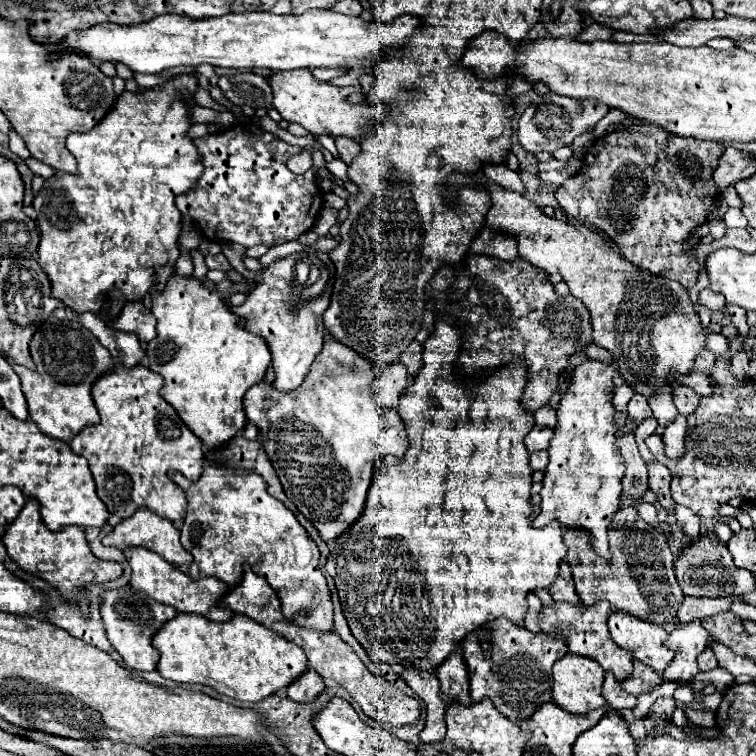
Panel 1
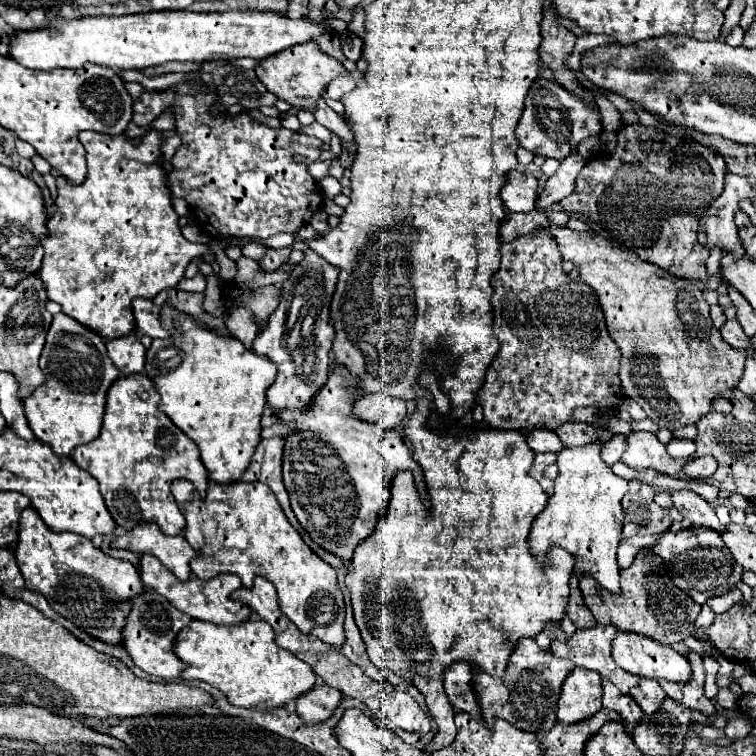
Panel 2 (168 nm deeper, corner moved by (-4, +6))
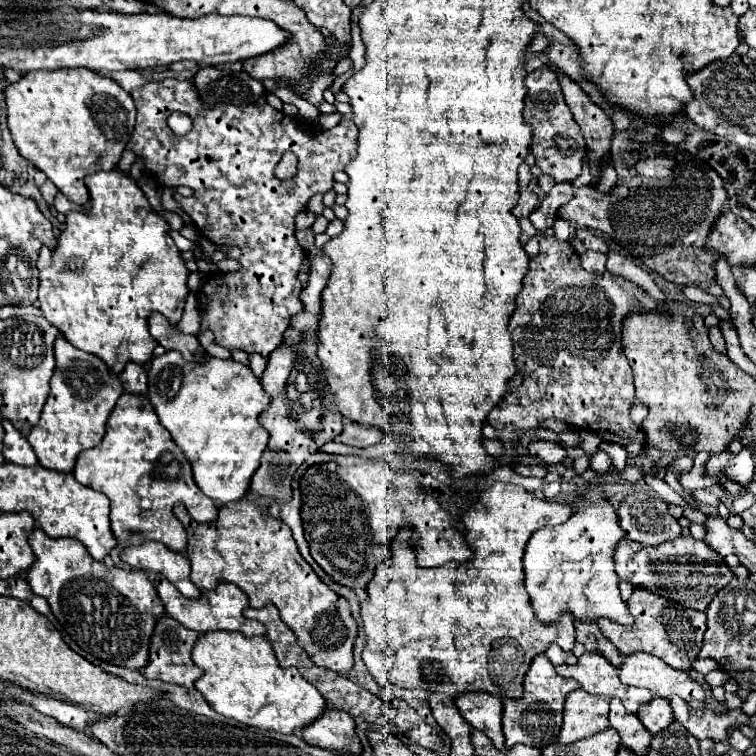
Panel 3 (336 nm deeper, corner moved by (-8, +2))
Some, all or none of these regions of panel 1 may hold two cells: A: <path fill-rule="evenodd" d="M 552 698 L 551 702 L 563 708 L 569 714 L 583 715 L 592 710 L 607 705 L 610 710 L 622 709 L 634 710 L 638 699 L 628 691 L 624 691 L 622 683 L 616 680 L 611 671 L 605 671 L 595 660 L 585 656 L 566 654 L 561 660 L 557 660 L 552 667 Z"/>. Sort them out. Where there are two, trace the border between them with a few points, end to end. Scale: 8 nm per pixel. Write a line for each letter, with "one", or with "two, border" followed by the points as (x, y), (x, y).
A: two, border (605, 671), (600, 693), (606, 703)

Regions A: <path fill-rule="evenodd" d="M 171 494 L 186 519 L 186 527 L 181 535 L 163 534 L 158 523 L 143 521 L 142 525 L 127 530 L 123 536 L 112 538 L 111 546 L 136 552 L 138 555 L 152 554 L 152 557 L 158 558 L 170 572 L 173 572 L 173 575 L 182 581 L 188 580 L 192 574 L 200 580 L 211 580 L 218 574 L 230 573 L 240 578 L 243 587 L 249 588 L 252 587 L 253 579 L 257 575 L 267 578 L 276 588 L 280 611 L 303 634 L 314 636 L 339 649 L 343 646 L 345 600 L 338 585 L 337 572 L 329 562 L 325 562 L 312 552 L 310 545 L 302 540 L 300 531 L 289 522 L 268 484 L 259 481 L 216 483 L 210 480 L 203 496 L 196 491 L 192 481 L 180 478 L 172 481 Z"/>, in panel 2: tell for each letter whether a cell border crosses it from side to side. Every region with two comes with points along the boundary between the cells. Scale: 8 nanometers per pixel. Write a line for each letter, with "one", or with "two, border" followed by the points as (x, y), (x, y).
A: two, border (183, 534), (184, 539), (196, 554), (189, 561), (192, 573)

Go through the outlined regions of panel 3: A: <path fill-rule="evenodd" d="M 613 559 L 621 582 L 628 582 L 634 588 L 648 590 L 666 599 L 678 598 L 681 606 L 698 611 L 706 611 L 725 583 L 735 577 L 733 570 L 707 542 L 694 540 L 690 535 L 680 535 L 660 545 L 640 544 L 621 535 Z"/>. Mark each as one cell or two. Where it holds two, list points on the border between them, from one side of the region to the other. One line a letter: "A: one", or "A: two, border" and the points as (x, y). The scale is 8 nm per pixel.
A: one

